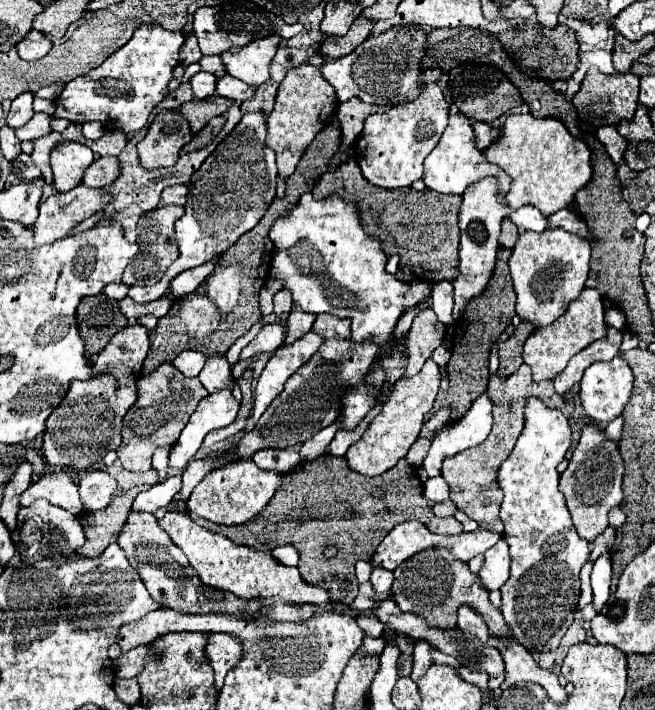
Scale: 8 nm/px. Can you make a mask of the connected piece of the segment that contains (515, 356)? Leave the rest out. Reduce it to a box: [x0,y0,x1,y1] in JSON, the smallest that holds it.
[499,322,535,378]

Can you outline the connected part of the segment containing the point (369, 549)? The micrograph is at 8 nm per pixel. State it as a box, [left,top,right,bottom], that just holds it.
[191,454,433,604]

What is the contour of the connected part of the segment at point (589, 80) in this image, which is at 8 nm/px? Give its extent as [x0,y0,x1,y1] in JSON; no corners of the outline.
[573,68,639,130]

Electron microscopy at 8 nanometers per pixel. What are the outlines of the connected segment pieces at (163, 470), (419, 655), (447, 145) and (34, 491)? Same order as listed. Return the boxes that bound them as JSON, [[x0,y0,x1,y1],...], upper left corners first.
[[153,448,169,482],[411,642,431,680],[423,114,511,204],[21,472,83,516]]

